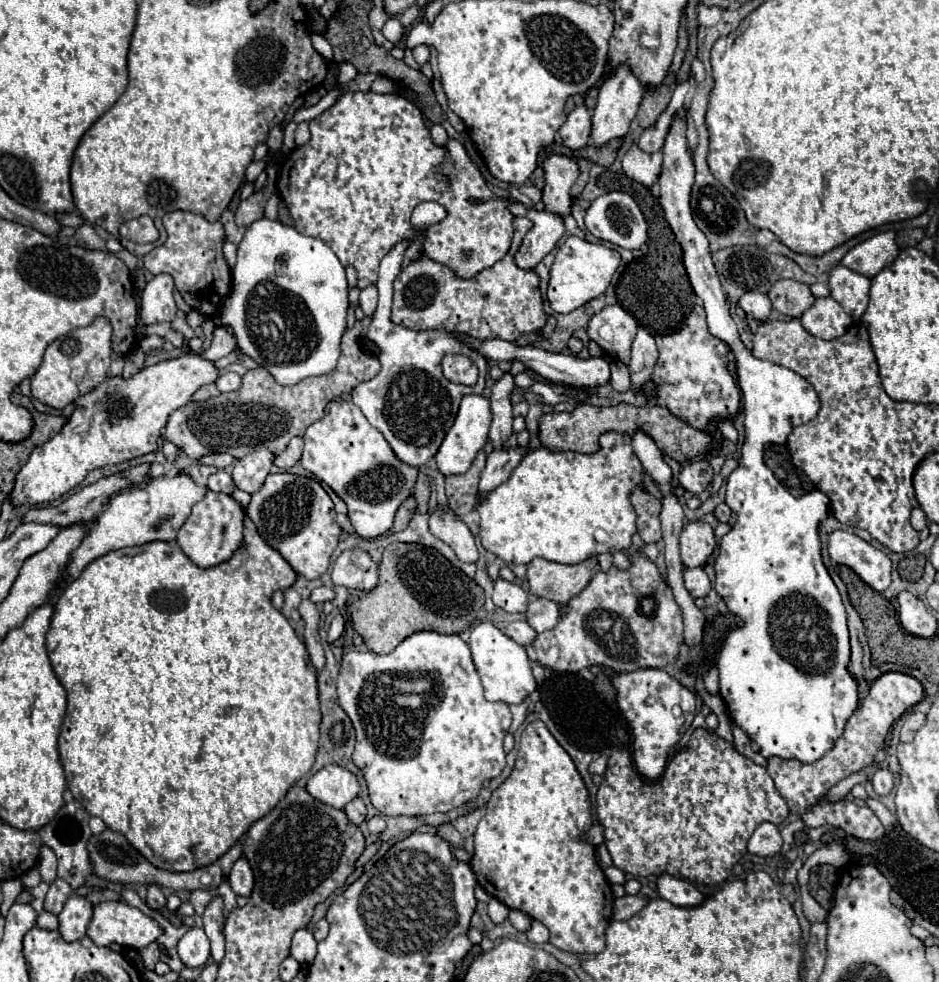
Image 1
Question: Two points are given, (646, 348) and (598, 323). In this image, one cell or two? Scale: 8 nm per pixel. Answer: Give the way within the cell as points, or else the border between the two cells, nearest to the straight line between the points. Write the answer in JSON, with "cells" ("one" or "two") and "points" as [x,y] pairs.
{"cells":"two","points":[[628,366],[631,361],[632,341],[636,336],[639,326]]}

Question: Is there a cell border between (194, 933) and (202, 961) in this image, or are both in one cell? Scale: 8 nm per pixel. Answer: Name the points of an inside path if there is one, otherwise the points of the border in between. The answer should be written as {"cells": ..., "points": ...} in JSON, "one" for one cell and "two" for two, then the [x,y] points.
{"cells":"one","points":[[202,949]]}

